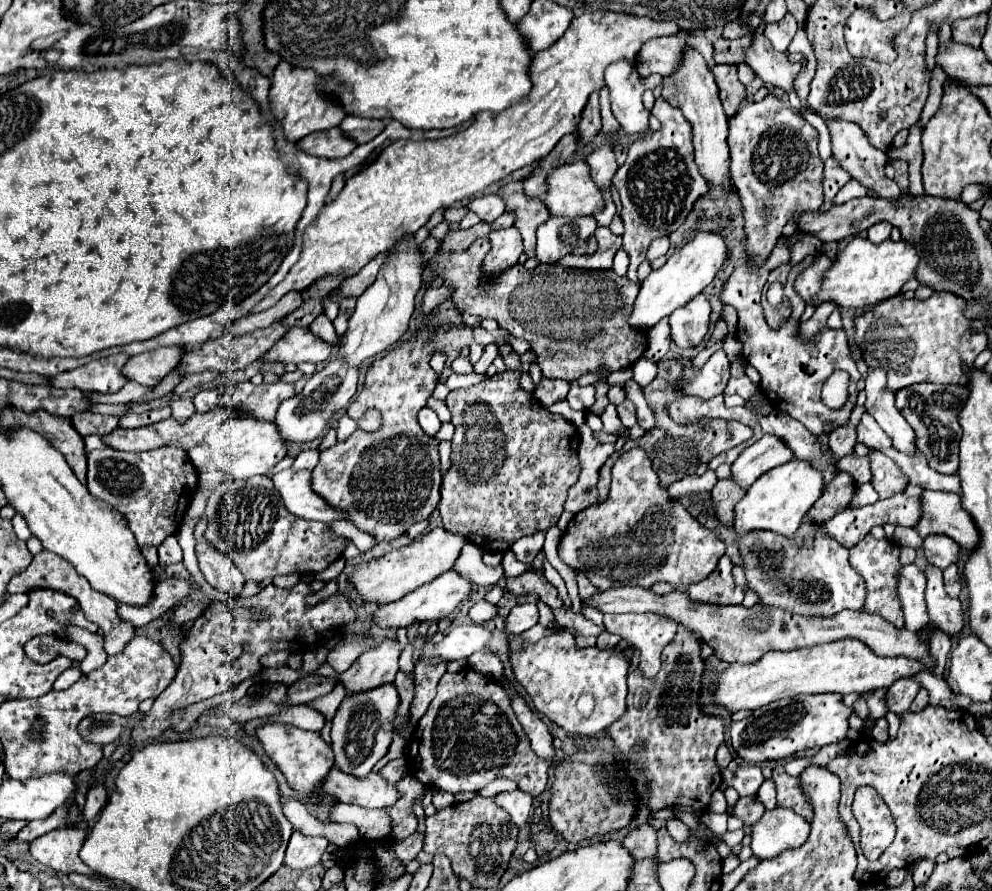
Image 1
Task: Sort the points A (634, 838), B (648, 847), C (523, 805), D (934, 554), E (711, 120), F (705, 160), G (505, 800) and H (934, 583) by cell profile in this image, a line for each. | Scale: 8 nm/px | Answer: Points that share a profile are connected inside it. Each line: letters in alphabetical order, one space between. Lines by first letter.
A B
C G
D
E F
H

